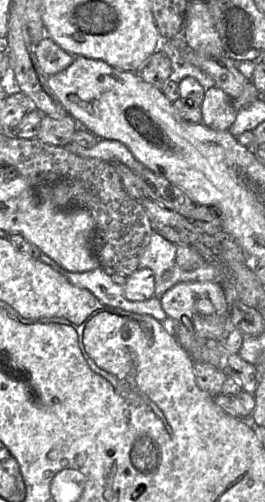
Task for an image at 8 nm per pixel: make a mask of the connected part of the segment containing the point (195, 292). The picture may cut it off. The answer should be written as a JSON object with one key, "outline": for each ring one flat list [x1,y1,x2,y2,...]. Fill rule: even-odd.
{"outline":[[216,281,180,282,167,290,160,298,160,302,167,317,176,320,182,316,191,319,194,315,209,316,228,313,224,288]]}

